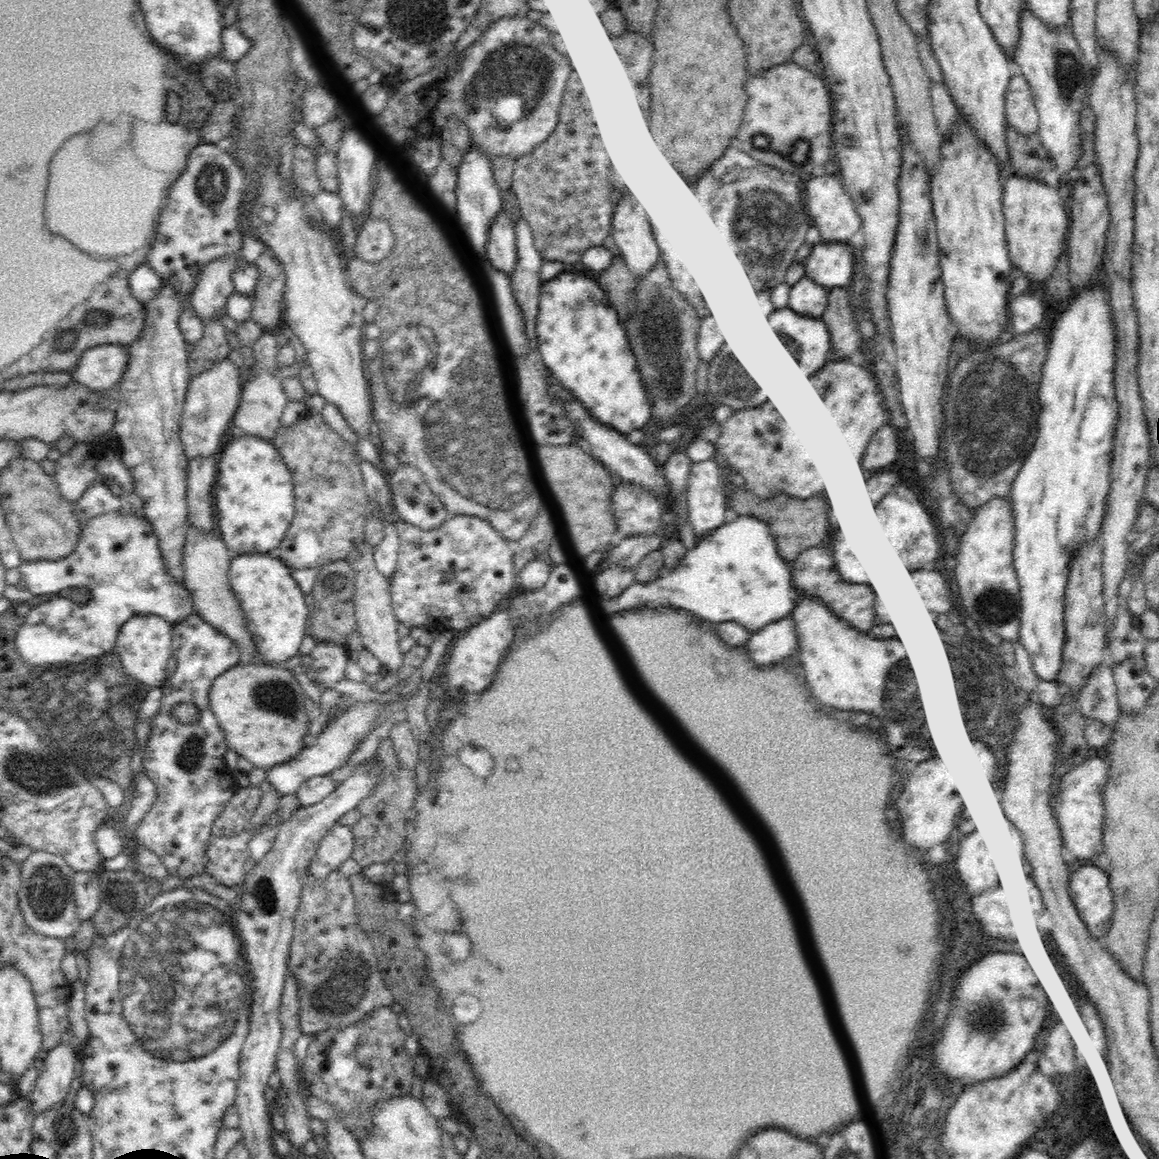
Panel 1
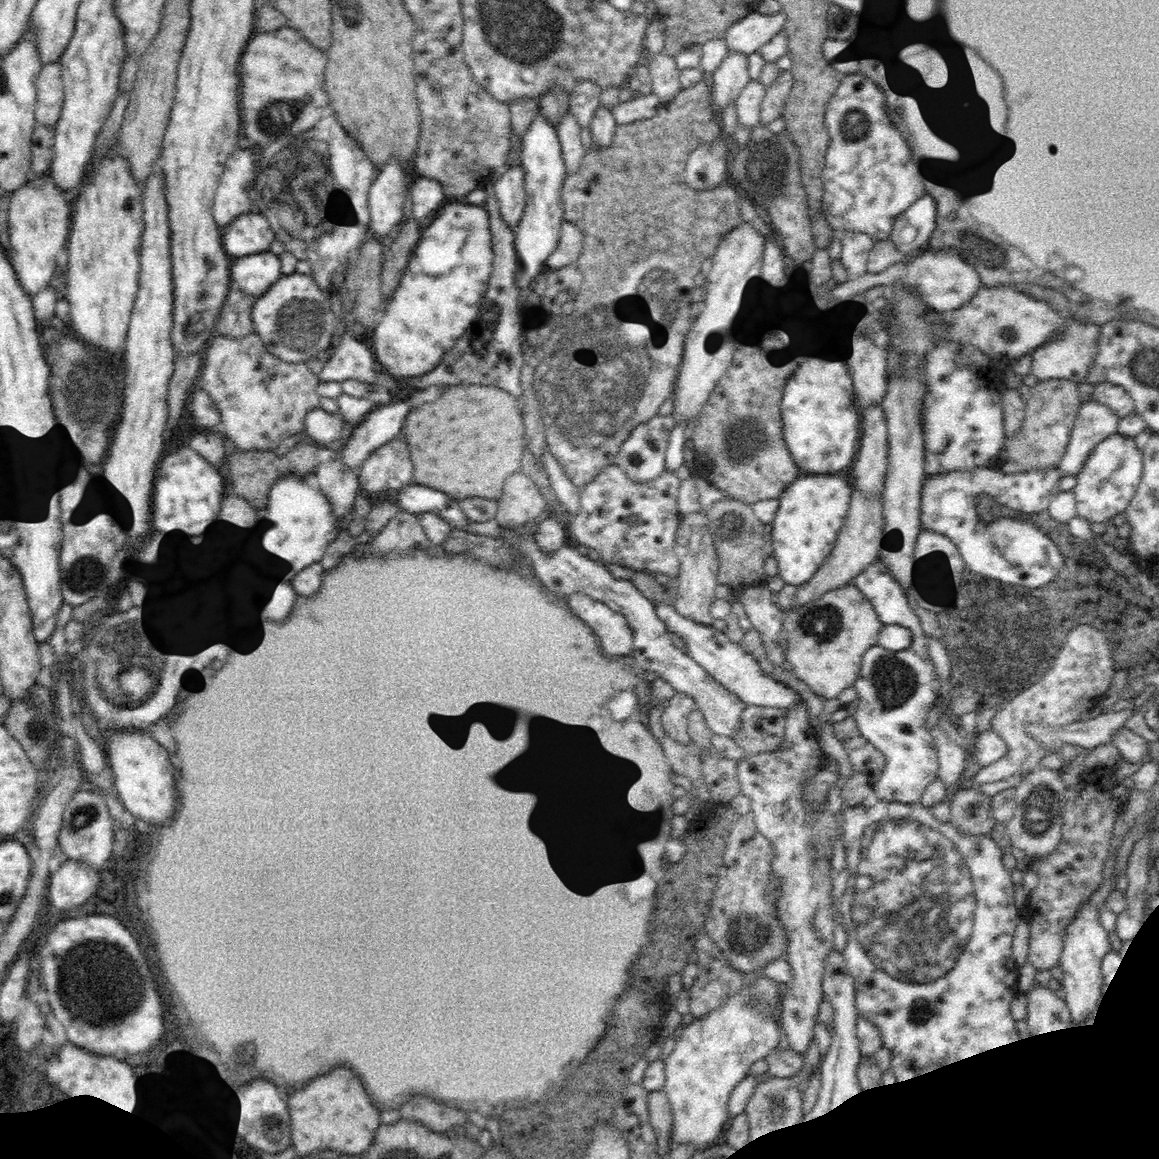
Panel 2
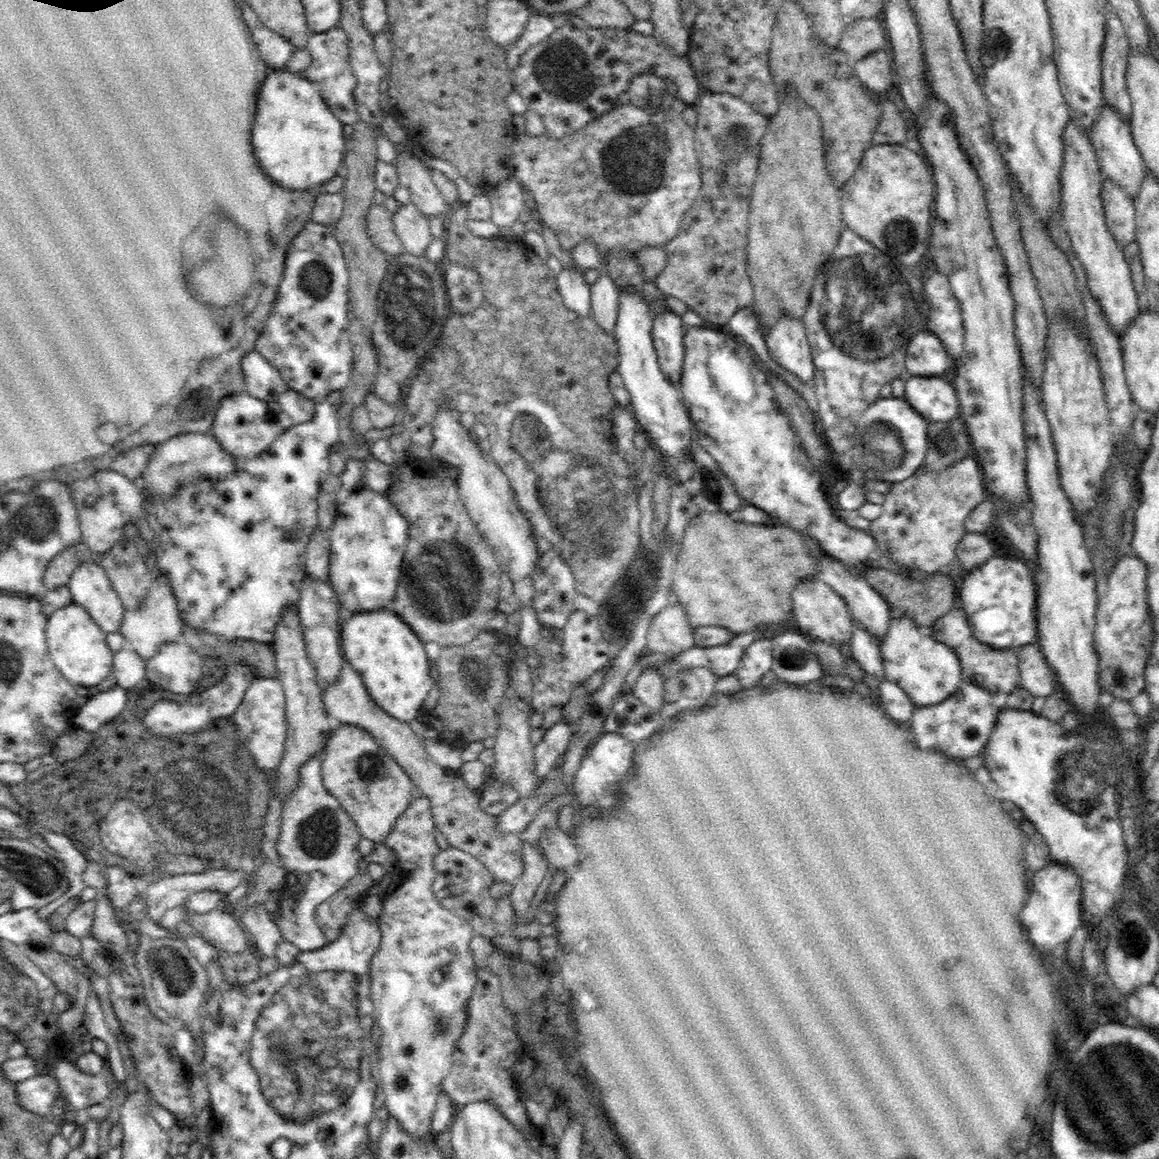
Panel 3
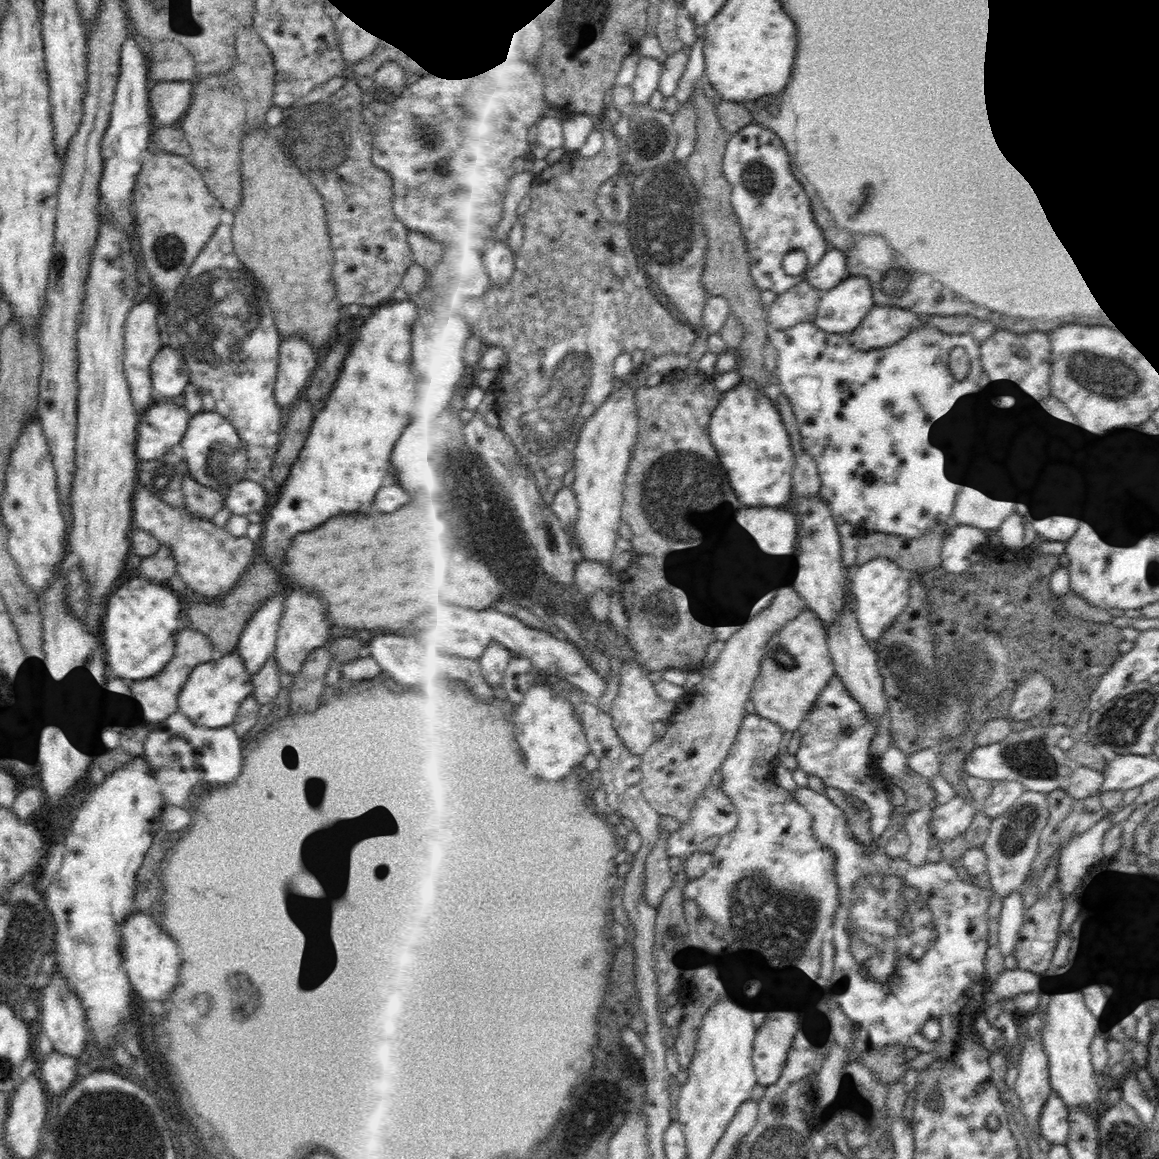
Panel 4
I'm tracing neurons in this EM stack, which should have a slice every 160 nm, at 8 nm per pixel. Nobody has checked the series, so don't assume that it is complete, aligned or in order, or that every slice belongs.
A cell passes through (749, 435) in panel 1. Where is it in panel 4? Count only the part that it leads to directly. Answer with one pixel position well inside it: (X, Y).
(209, 559)

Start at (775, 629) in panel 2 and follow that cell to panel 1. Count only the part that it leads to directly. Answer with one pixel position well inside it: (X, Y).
(330, 660)

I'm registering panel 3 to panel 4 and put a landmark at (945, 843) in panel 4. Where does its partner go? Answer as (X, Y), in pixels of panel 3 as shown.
(245, 967)

